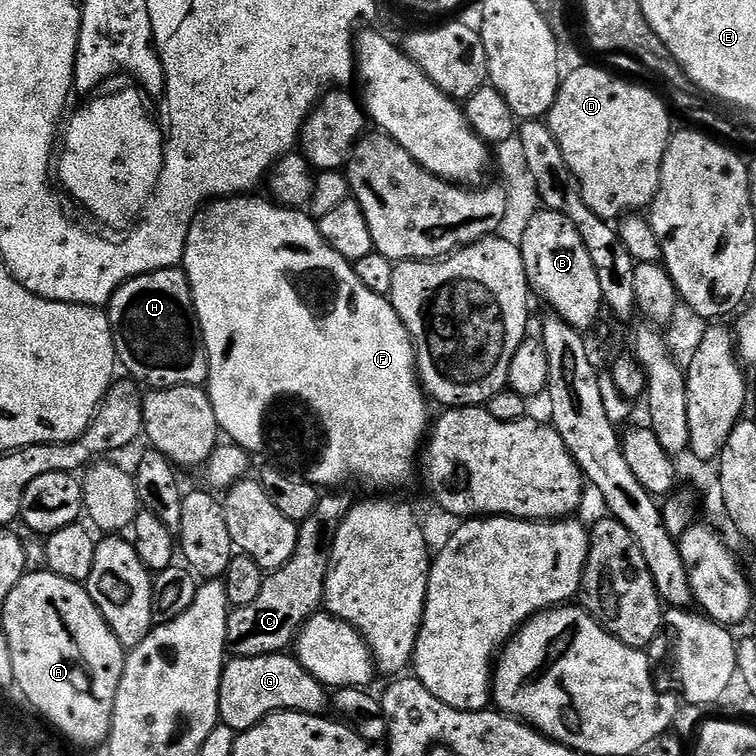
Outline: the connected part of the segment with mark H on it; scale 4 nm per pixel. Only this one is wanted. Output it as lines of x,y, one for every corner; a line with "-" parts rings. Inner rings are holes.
183,267
154,270
126,281
108,299
106,311
112,327
112,337
114,338
119,367
123,371
125,368
129,372
125,373
137,385
148,390
207,385
208,351
204,345
204,337
200,334
200,324
196,320
192,288
188,284
188,276
184,273

